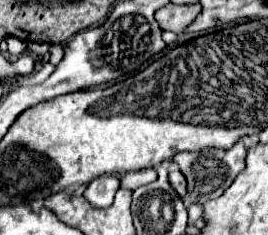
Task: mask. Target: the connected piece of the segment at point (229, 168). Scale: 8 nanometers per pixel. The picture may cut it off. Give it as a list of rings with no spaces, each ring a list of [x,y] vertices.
[[[237,141],[231,149],[207,149],[207,151],[195,151],[195,153],[179,153],[173,161],[179,165],[181,173],[187,179],[187,203],[205,205],[211,199],[217,199],[225,193],[225,189],[235,181],[235,177],[245,169],[245,157],[247,149],[243,147],[243,141]]]

